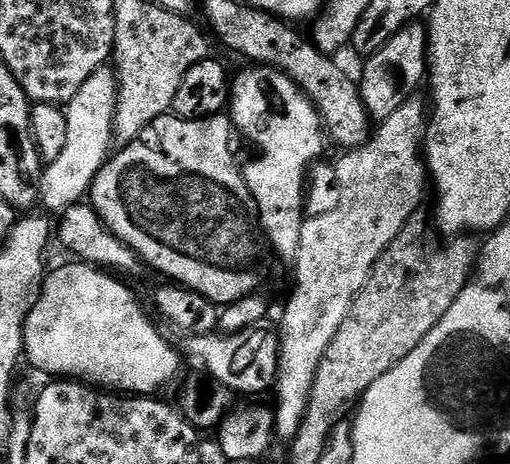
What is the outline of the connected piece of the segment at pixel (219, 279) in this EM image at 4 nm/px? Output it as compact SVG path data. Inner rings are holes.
M172 114L155 118L155 122L151 122L151 126L142 130L140 140L133 140L130 144L117 150L121 152L114 151L112 153L111 159L102 166L99 174L94 178L91 189L92 208L101 215L103 223L120 240L127 242L127 246L131 246L131 250L135 250L135 254L141 257L148 267L150 264L155 271L162 272L165 278L168 278L172 283L180 284L182 288L190 288L193 292L203 294L218 306L233 304L236 300L254 295L260 289L257 287L269 276L270 253L268 251L261 252L263 236L259 231L257 204L253 201L253 195L245 181L244 171L239 167L239 164L237 168L237 160L233 157L233 144L229 141L229 132L231 133L231 120L225 114L207 116L204 120L184 120Z

